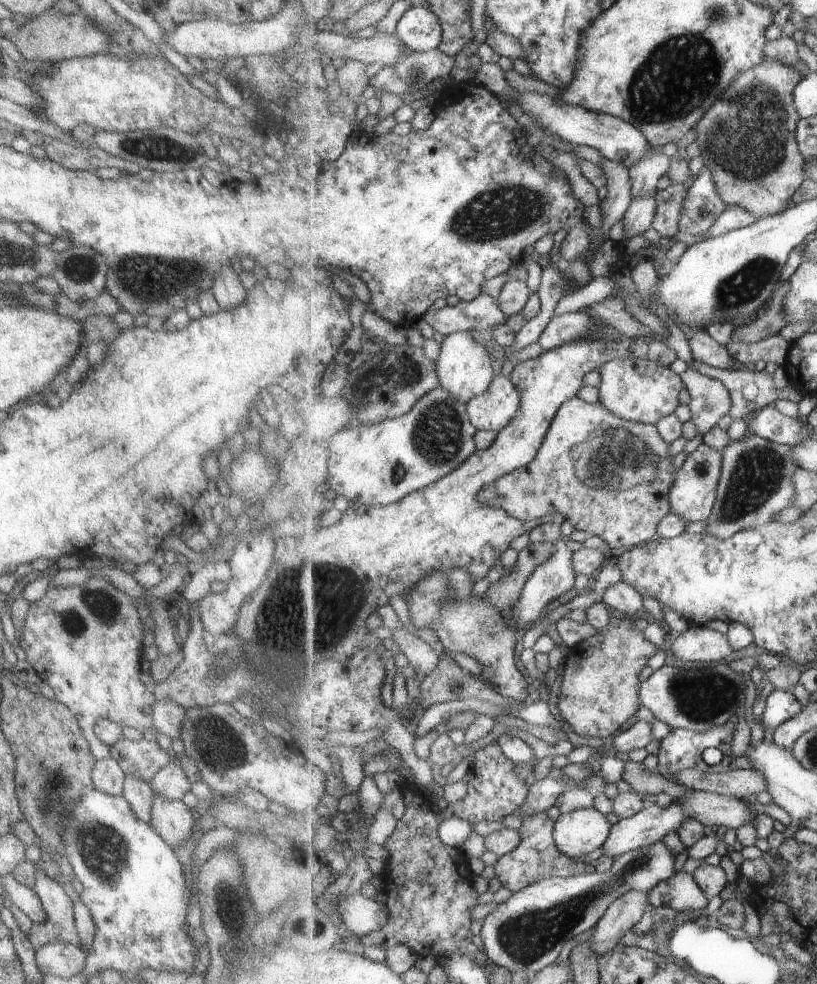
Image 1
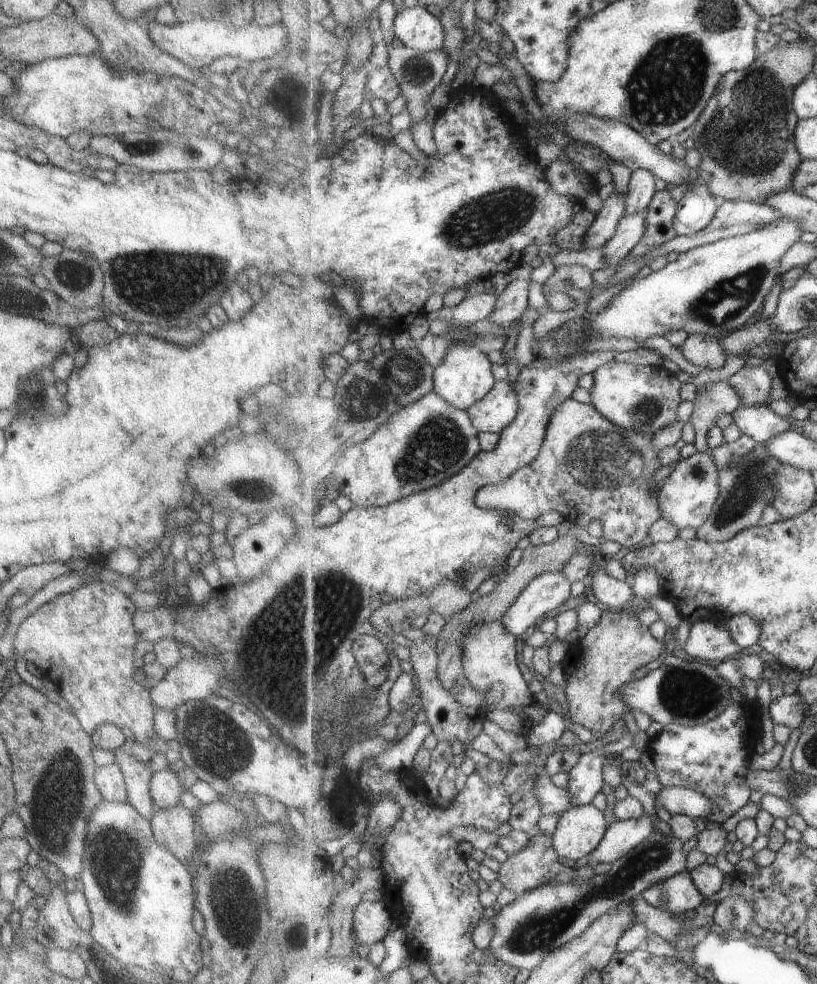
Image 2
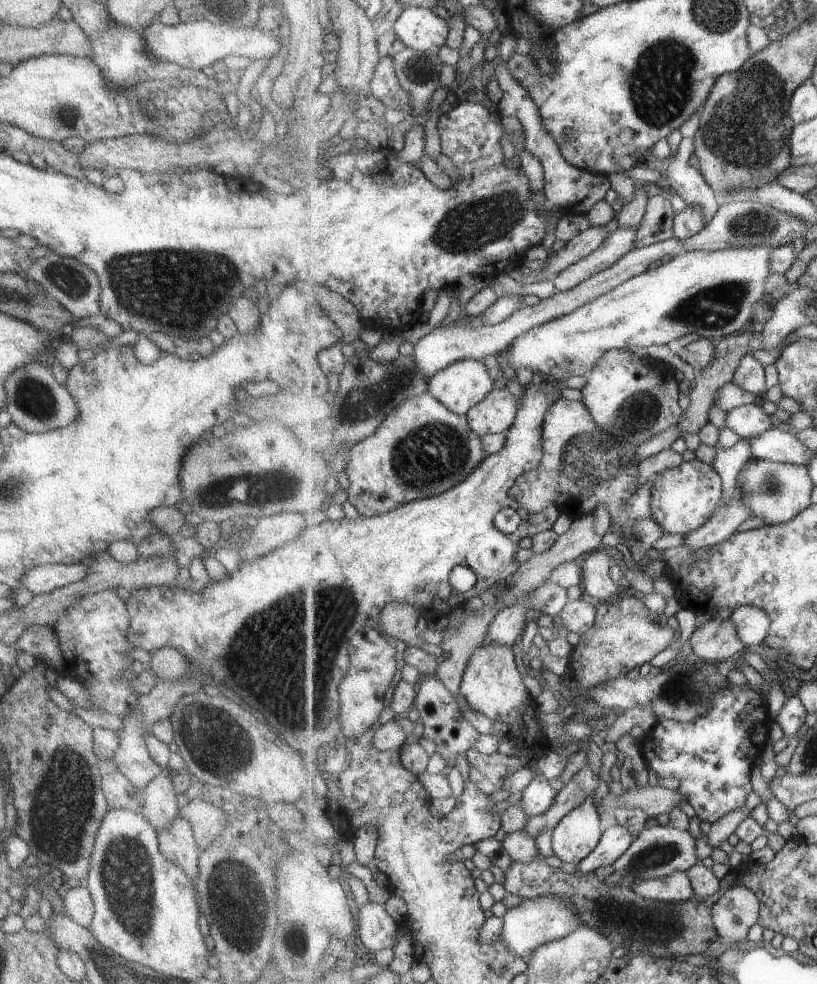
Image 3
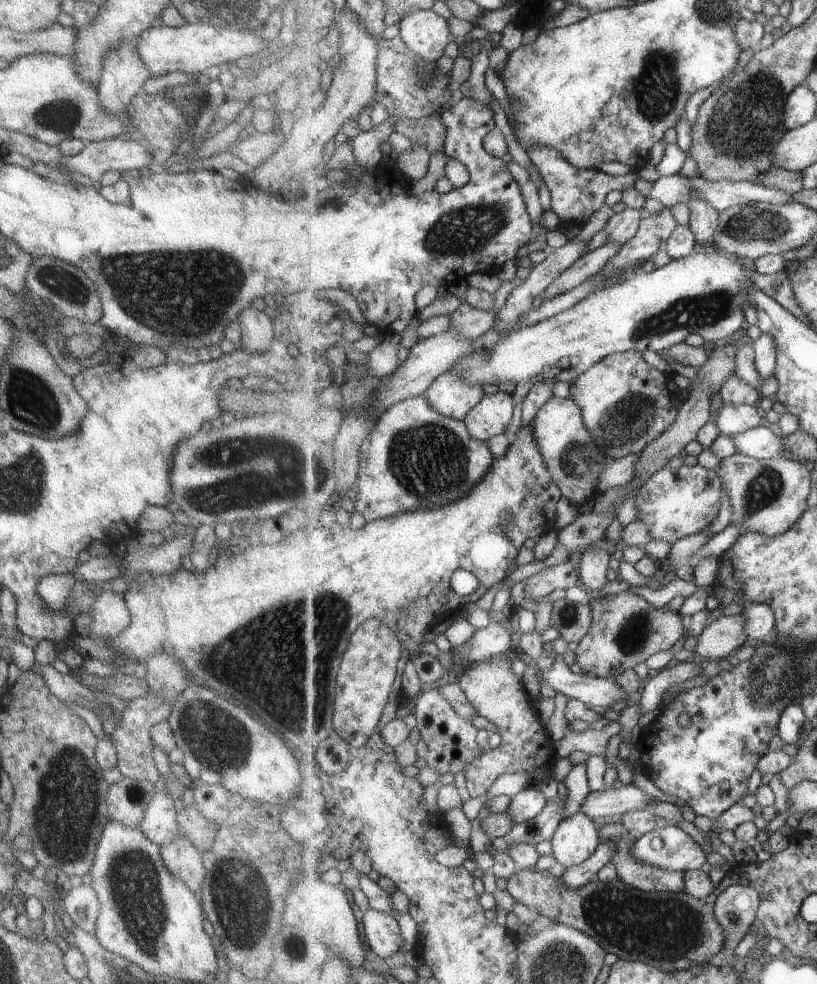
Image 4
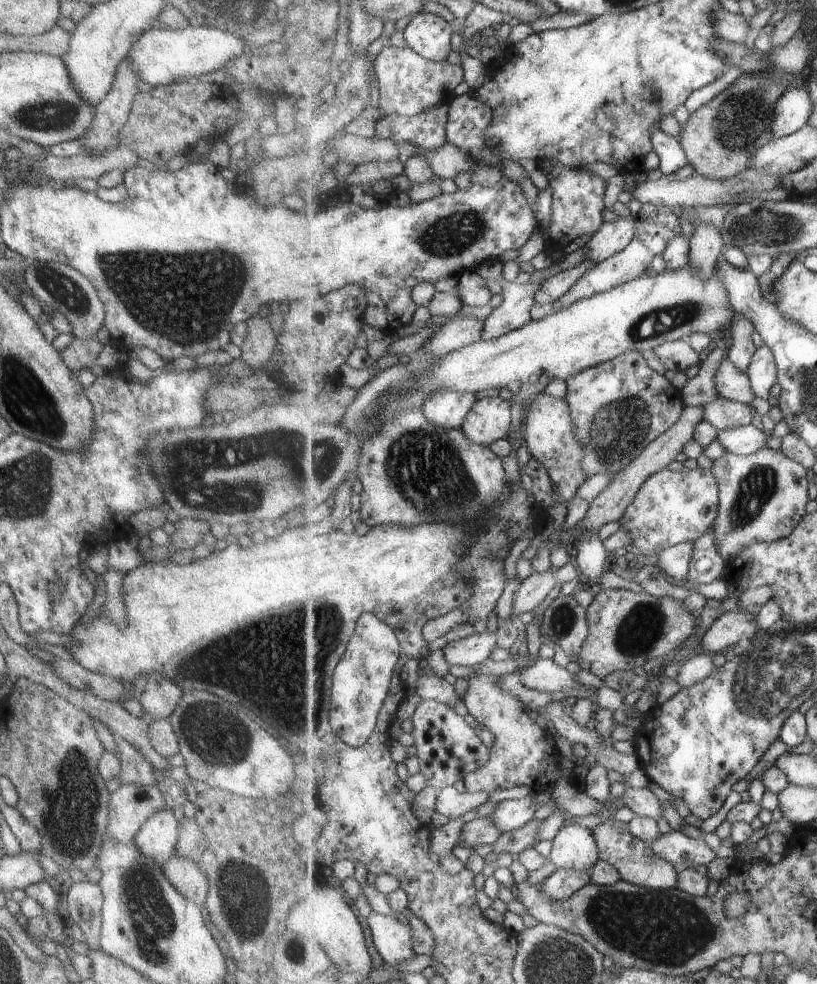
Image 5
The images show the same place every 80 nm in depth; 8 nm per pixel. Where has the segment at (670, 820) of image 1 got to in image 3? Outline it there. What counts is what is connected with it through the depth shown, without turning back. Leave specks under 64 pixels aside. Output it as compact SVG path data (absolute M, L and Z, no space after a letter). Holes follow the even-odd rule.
M613 826L605 831L602 841L599 842L594 853L586 860L583 860L576 871L579 874L590 874L592 871L597 871L599 868L614 865L619 859L623 857L629 850L629 846L641 834L629 830L627 826Z

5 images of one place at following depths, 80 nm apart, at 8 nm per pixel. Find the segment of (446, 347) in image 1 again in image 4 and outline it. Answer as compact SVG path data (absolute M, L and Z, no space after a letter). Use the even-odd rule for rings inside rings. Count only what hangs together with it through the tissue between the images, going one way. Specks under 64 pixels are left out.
M455 370L447 371L422 394L427 402L443 416L464 421L465 417L485 396L481 385L466 383Z

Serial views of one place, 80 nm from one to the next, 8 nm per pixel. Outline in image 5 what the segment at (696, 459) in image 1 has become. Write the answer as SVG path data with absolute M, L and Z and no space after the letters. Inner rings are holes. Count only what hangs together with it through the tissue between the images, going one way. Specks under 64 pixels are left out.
M664 468L650 476L639 492L635 495L626 513L617 521L619 528L632 535L632 544L643 556L661 554L665 549L679 543L698 541L713 526L719 514L720 488L718 480L712 470L689 470L684 468L679 472Z

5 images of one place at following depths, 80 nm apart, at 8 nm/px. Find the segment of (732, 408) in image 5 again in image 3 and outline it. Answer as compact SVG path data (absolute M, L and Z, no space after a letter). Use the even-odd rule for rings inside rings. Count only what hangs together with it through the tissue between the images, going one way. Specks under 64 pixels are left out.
M755 404L733 408L726 412L726 416L726 427L735 430L741 438L748 440L771 430L777 423L773 415L769 418L763 406Z

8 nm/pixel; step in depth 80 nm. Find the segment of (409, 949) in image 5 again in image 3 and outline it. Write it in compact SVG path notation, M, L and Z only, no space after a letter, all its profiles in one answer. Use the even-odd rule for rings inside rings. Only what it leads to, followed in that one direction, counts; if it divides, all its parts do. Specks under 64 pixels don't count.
M369 900L360 908L358 934L360 946L379 952L387 948L392 949L397 944L397 930L399 923L385 910L381 904Z

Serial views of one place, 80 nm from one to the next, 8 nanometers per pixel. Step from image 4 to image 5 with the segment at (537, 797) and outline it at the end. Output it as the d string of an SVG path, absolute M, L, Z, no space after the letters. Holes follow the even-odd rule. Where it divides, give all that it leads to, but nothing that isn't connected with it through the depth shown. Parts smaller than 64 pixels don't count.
M531 793L522 799L501 801L488 817L502 833L523 828L535 816L535 800L534 793Z

